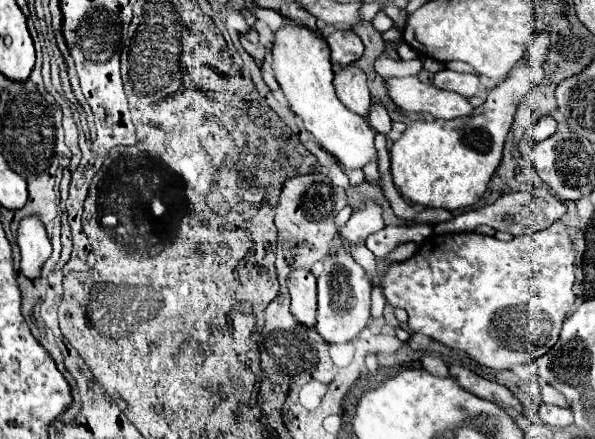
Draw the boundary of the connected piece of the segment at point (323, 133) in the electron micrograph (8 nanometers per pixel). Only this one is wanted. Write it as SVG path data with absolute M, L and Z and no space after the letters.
M287 20L285 26L281 26L277 32L275 32L275 44L273 44L273 52L271 52L271 58L273 58L273 70L275 70L275 78L281 86L281 90L285 92L287 100L291 102L291 108L293 112L303 120L305 124L305 130L311 132L315 136L315 140L319 142L321 148L325 148L327 152L331 152L339 164L347 170L355 170L355 168L365 168L369 162L375 162L377 164L377 150L375 150L375 130L367 124L365 118L357 116L357 114L351 114L343 104L341 100L335 96L335 88L333 88L333 70L331 70L331 56L329 56L329 46L327 42L313 34L311 30L307 30L305 26L301 26L299 22L293 22L293 20Z

